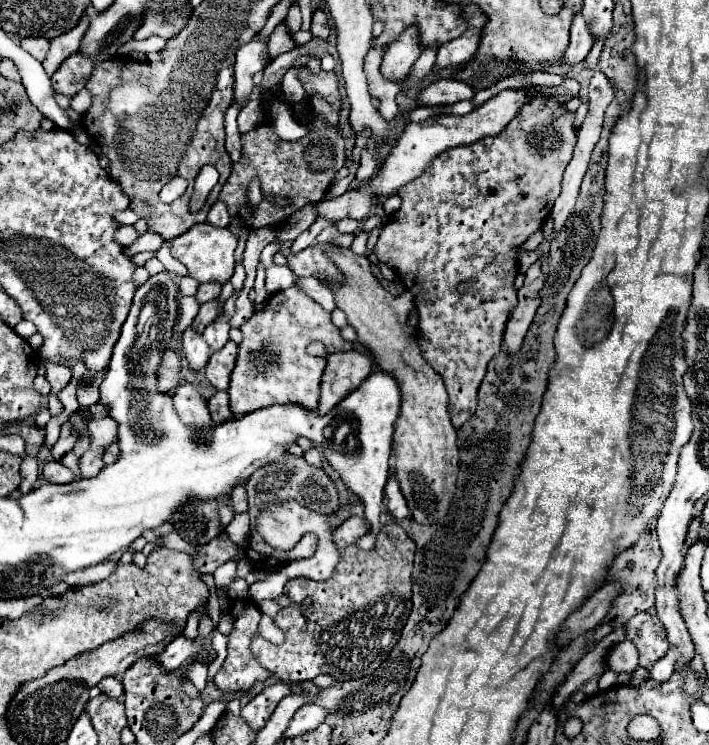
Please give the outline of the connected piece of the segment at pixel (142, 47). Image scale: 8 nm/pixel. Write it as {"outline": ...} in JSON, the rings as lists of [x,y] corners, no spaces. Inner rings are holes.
{"outline":[[[152,36],[144,40],[131,39],[121,46],[121,56],[128,56],[133,51],[140,51],[145,54],[160,52],[166,45],[166,40],[158,36]]]}

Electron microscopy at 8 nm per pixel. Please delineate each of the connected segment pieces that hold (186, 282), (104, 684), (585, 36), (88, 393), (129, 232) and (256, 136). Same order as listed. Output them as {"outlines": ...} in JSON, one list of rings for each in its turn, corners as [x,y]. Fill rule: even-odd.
{"outlines":[[[[183,276],[183,278],[181,278],[181,282],[179,282],[179,290],[181,290],[181,294],[183,294],[183,296],[195,296],[197,286],[199,286],[199,282],[197,282],[197,280],[193,280],[191,276]]],[[[113,676],[103,678],[97,686],[101,688],[103,694],[107,694],[107,696],[111,696],[111,698],[119,698],[119,696],[123,694],[123,684],[121,684],[121,680],[117,680],[117,678],[113,678]]],[[[577,12],[573,16],[571,22],[571,40],[569,40],[569,48],[567,48],[567,64],[579,64],[585,60],[585,56],[589,54],[593,46],[593,34],[591,28],[587,24],[587,20],[583,18],[581,12]]],[[[83,376],[79,378],[79,388],[77,388],[77,400],[83,408],[89,408],[91,404],[99,402],[99,390],[97,388],[83,388]]],[[[121,226],[121,228],[115,232],[115,240],[117,240],[121,246],[131,246],[137,238],[139,238],[139,232],[137,232],[135,226]]],[[[309,112],[303,116],[295,116],[295,122],[309,128],[309,134],[305,138],[287,142],[281,140],[273,126],[269,122],[263,122],[255,126],[253,130],[241,134],[243,142],[243,154],[237,164],[233,164],[233,172],[229,180],[221,188],[221,200],[227,204],[231,218],[239,216],[247,226],[253,230],[263,226],[281,226],[287,222],[291,214],[301,210],[309,202],[319,202],[325,198],[333,176],[343,168],[343,152],[345,152],[345,140],[339,126],[329,124],[323,116]],[[253,176],[261,182],[263,200],[253,206],[247,200],[247,186],[253,180]],[[277,200],[287,200],[285,206],[279,206]]]]}

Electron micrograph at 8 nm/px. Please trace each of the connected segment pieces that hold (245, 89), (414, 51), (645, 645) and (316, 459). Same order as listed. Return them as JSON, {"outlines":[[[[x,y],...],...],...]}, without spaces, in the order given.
{"outlines":[[[[259,38],[251,40],[249,44],[241,46],[237,50],[235,58],[235,90],[233,100],[241,106],[245,106],[245,100],[253,92],[253,74],[263,70],[269,64],[267,44]]],[[[407,28],[397,42],[393,42],[385,56],[383,56],[383,62],[381,62],[381,76],[385,80],[391,80],[391,82],[397,82],[401,78],[405,78],[411,70],[411,66],[415,64],[415,60],[419,58],[421,50],[417,46],[419,42],[419,36],[417,36],[417,30],[415,28]]],[[[641,612],[627,622],[627,636],[639,648],[639,666],[651,668],[655,660],[665,656],[669,648],[667,632],[657,616]]],[[[319,446],[311,448],[309,452],[305,452],[305,460],[307,460],[311,466],[319,466],[319,468],[327,466],[327,460],[325,460],[325,456],[323,456],[323,452],[321,452]]]]}

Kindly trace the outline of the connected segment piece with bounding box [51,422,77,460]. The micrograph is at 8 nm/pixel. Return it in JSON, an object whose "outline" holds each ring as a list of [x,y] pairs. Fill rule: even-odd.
{"outline":[[[65,422],[65,424],[61,426],[61,436],[59,436],[57,444],[51,448],[53,458],[55,458],[55,460],[61,460],[61,456],[67,454],[67,452],[75,446],[75,442],[77,442],[77,432],[75,432],[75,428],[73,428],[71,422]]]}

